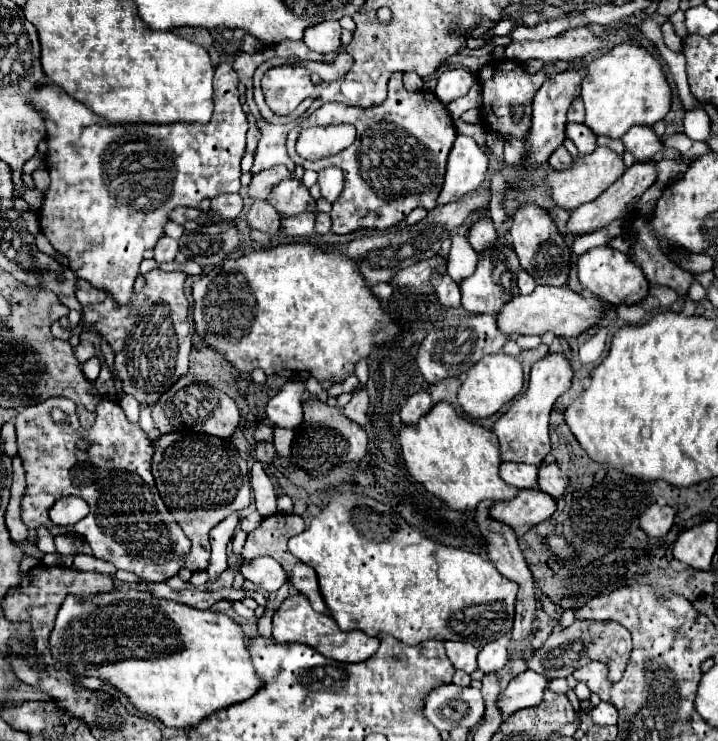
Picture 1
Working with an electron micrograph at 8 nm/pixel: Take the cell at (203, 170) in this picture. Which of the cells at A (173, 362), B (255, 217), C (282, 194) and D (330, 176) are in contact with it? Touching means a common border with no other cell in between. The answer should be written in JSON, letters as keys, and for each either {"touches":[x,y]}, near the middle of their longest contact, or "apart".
{"A":{"touches":[107,293]},"B":"apart","C":"apart","D":"apart"}

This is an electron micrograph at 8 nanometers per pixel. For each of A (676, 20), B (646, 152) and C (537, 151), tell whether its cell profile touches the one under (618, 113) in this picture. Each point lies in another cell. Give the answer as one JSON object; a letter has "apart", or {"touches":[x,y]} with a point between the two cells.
{"A":"apart","B":{"touches":[635,125]},"C":{"touches":[581,80]}}

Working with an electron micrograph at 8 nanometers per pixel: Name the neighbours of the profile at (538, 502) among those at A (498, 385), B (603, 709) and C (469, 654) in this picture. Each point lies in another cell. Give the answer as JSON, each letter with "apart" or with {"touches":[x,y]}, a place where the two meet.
{"A":"apart","B":"apart","C":"apart"}

